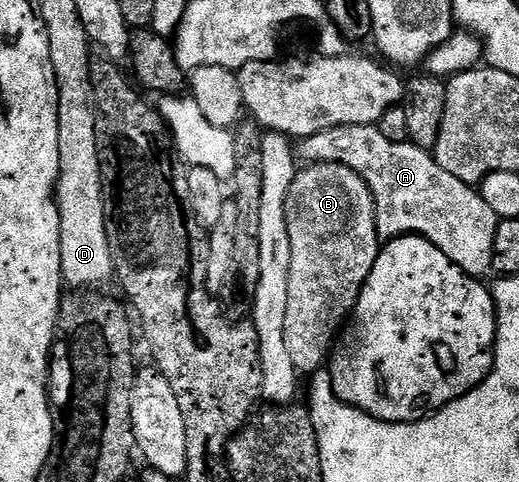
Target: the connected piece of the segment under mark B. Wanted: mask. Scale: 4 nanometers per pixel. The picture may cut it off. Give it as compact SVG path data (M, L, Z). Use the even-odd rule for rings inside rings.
M308 164L307 166L301 167L296 173L296 177L293 180L293 185L290 186L289 196L286 198L286 230L290 230L290 299L286 302L286 351L290 354L290 362L294 362L297 373L304 374L304 372L312 372L308 374L316 374L320 367L325 367L326 361L329 359L330 353L338 339L338 333L343 329L346 321L351 317L352 309L355 308L358 298L360 297L360 291L362 286L366 282L366 278L370 278L370 270L374 270L374 262L378 258L380 249L382 247L382 238L376 233L376 213L374 211L374 205L372 202L372 194L369 192L364 180L361 179L360 175L350 170L344 164Z

